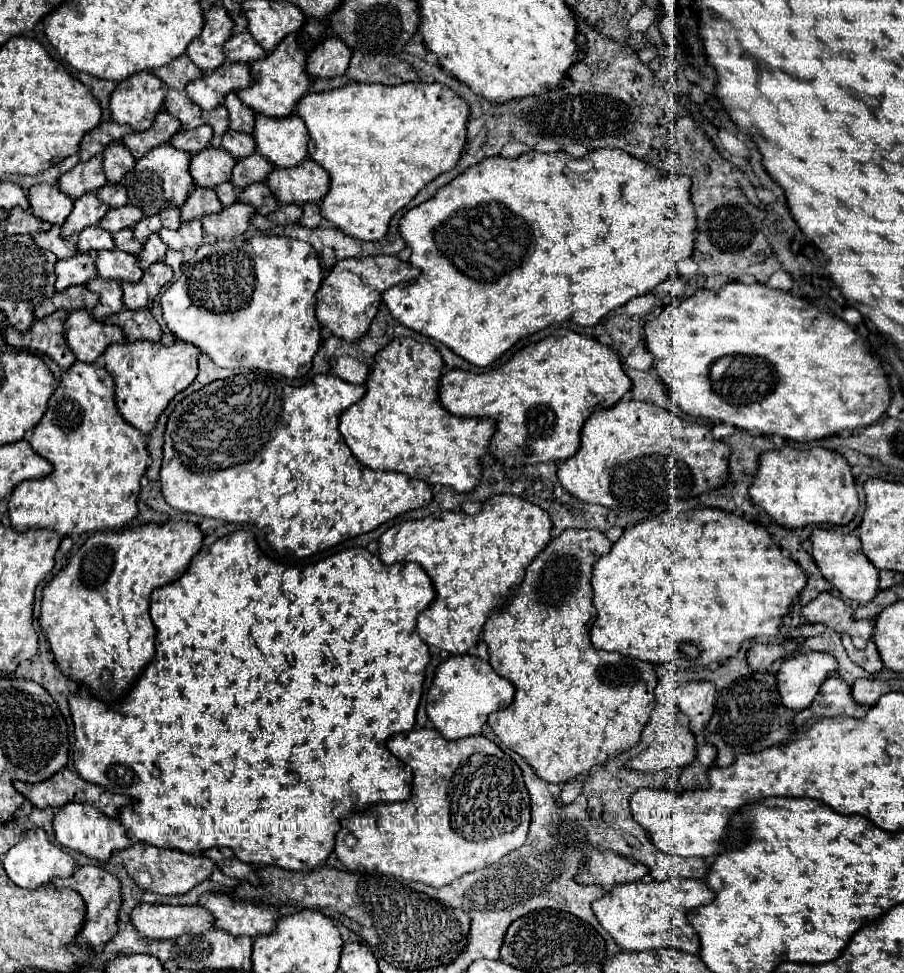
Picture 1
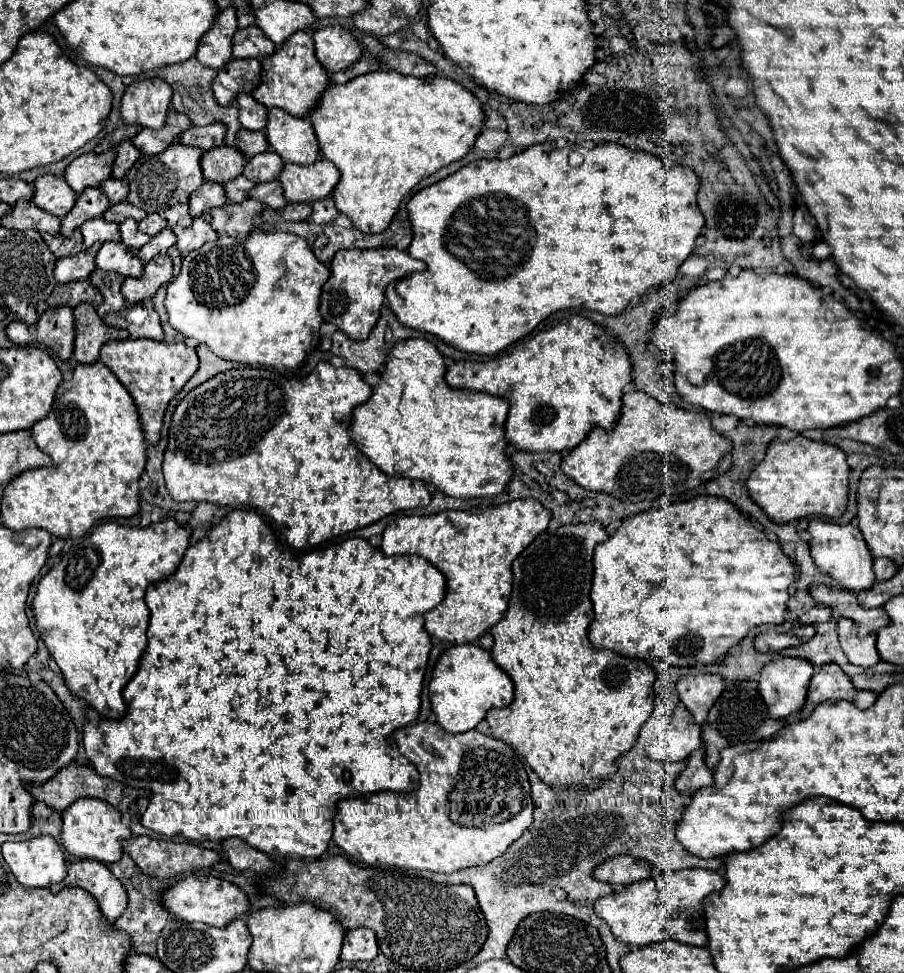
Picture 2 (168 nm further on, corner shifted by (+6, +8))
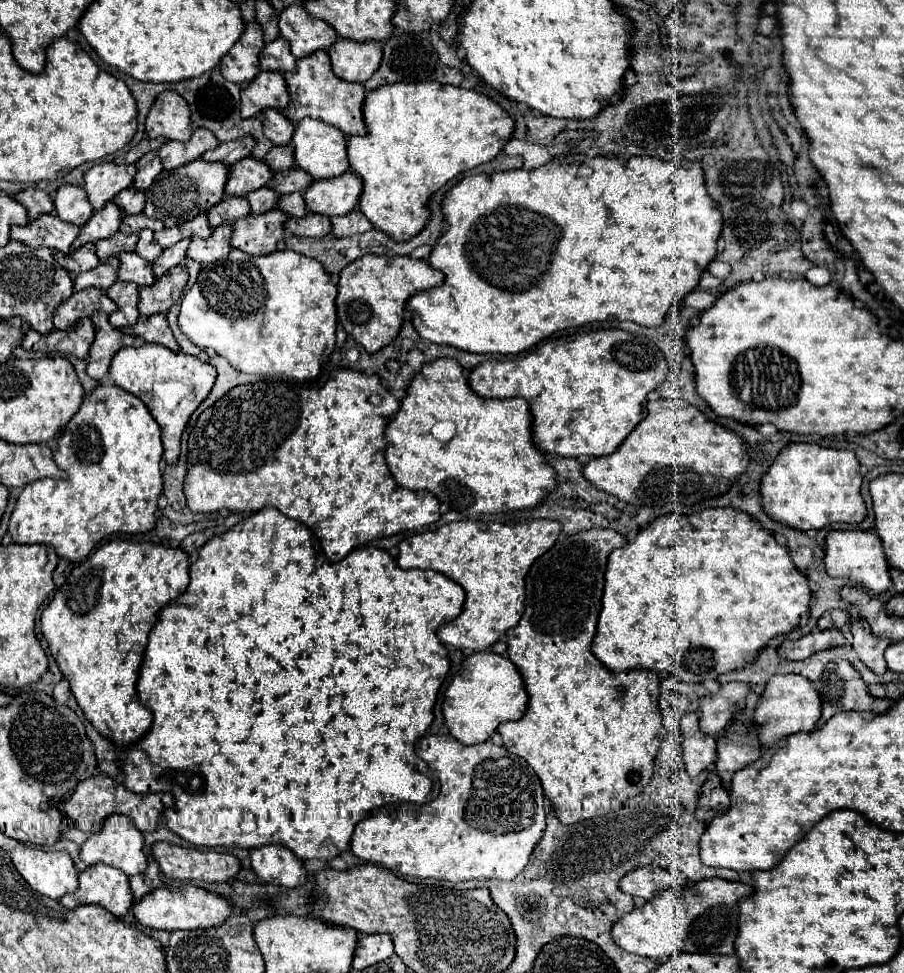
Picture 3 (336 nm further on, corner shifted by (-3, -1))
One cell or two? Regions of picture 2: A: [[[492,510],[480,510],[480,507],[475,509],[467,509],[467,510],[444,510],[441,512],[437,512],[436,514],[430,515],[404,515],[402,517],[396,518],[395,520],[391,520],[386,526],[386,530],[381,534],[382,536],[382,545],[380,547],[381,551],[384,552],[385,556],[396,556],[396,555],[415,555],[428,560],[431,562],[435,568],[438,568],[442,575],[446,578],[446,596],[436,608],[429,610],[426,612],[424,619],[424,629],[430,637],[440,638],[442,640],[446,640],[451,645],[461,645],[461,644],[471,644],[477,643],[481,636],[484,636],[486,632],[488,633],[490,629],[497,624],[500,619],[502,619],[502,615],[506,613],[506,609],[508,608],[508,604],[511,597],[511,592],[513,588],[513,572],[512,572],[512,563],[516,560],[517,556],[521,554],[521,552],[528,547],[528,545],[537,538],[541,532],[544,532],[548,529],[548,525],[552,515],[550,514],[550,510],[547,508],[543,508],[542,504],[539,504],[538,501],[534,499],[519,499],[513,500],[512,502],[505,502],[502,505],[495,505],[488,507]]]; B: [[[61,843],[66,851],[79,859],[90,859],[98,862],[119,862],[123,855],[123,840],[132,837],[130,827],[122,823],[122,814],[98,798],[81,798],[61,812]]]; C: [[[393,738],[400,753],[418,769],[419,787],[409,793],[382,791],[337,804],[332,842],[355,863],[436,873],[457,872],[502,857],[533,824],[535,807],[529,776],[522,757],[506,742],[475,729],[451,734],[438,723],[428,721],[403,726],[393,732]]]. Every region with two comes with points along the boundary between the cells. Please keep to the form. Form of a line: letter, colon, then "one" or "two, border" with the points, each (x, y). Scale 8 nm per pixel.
A: one
B: one
C: one

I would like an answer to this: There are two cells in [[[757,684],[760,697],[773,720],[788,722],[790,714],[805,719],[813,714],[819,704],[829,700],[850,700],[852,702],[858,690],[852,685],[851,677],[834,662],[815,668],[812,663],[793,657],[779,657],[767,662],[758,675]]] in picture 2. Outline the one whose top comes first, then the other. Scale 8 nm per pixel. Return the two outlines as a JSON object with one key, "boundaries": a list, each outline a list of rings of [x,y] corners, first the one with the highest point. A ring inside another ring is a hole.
{"boundaries":[[[[779,657],[767,662],[762,667],[756,681],[760,697],[764,701],[770,718],[788,722],[790,714],[794,714],[794,717],[798,716],[799,710],[806,703],[809,683],[815,671],[816,668],[812,663],[807,663],[803,659],[794,659],[793,657]]],[[[834,662],[816,668],[809,683],[809,691],[804,707],[799,710],[798,719],[805,719],[813,714],[819,704],[829,700],[850,700],[852,702],[858,694],[852,685],[851,677],[843,672]]]]}

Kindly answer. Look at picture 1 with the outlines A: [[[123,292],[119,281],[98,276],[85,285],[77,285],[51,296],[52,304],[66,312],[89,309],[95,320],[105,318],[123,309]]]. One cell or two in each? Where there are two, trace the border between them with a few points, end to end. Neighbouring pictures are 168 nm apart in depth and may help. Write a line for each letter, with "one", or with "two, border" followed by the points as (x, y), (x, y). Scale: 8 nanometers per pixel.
A: two, border (84, 285), (98, 297), (97, 302), (90, 310)

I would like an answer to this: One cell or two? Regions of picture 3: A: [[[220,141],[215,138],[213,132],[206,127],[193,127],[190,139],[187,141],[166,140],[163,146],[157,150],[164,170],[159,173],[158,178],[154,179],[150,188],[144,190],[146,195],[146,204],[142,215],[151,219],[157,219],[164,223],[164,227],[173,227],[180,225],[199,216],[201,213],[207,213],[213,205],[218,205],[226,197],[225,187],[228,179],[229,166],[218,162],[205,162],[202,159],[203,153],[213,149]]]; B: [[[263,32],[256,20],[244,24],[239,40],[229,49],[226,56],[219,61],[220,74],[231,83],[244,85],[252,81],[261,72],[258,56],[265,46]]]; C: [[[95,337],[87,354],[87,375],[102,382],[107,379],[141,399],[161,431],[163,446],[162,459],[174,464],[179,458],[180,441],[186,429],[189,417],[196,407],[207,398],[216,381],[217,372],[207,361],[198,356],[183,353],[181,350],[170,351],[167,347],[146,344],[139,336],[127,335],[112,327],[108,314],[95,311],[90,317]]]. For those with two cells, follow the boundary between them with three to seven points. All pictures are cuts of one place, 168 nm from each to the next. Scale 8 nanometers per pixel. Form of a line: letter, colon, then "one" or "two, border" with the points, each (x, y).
A: two, border (201, 158), (195, 158), (176, 168), (164, 170)
B: one
C: two, border (145, 344), (141, 346), (123, 346), (110, 361), (108, 378)

